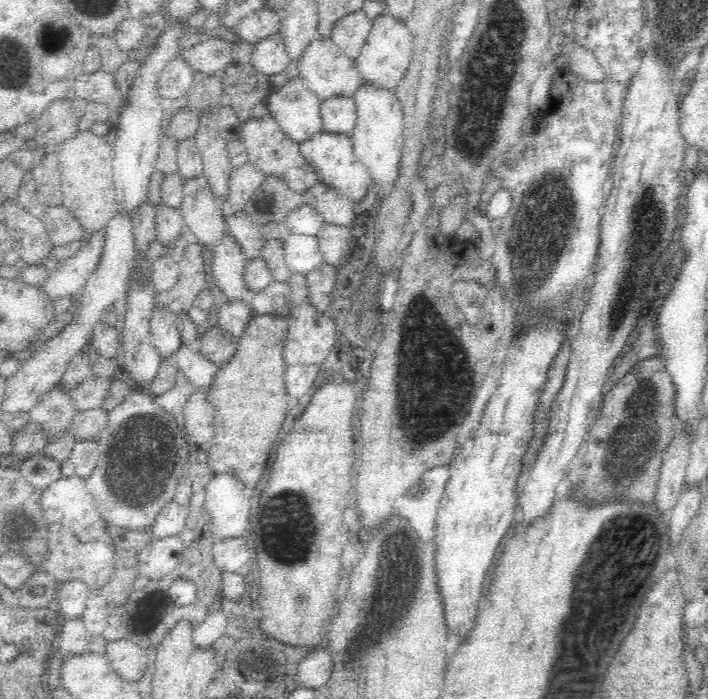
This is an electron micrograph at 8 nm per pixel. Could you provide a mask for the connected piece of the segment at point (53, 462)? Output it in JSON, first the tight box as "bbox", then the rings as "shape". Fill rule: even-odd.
{"bbox":[16,451,62,488],"shape":[[[35,451],[34,454],[16,461],[17,470],[20,470],[22,476],[26,476],[36,488],[48,488],[52,482],[62,478],[61,463],[51,456],[46,456],[44,451]],[[18,462],[22,462],[22,468],[18,466]]]}

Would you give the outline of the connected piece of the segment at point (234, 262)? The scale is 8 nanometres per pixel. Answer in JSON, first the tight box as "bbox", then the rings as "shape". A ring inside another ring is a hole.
{"bbox":[212,235,249,302],"shape":[[[226,235],[216,248],[212,264],[212,282],[219,288],[220,299],[227,302],[245,298],[249,294],[249,286],[246,286],[247,282],[244,280],[244,268],[248,260],[240,252],[238,243],[230,236]]]}

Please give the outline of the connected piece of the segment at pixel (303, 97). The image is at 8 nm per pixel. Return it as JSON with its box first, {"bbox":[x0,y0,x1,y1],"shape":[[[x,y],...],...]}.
{"bbox":[262,78,323,143],"shape":[[[299,78],[290,79],[281,90],[266,89],[262,91],[262,96],[267,101],[268,110],[275,116],[280,128],[292,140],[303,143],[323,131],[320,98],[305,88]]]}

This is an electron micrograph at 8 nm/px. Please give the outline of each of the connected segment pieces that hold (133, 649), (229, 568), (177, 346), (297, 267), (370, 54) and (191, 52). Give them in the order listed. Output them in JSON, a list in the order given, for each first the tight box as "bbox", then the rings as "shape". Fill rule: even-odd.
[{"bbox":[106,640,148,680],"shape":[[[118,640],[118,642],[108,642],[108,650],[106,656],[110,660],[110,666],[116,670],[122,670],[124,678],[130,680],[142,680],[146,672],[148,664],[146,664],[146,652],[132,644],[130,640]]]},{"bbox":[213,538,250,573],"shape":[[[230,538],[213,546],[213,559],[223,573],[236,572],[250,558],[246,538]]]},{"bbox":[150,310,184,360],"shape":[[[160,310],[152,311],[150,342],[164,360],[176,355],[184,346],[178,330],[170,330],[170,326],[172,326],[172,314],[170,312],[164,312],[164,310],[162,312]]]},{"bbox":[284,236,322,274],"shape":[[[292,236],[286,240],[284,246],[286,252],[286,264],[294,272],[308,274],[312,268],[318,268],[322,264],[322,254],[316,236]]]},{"bbox":[355,14,413,92],"shape":[[[381,14],[375,18],[370,40],[364,44],[355,62],[368,87],[378,88],[379,91],[384,92],[395,92],[404,80],[404,75],[413,60],[413,53],[412,39],[405,24],[396,22],[386,14]]]},{"bbox":[182,36,234,75],"shape":[[[212,36],[192,48],[186,48],[182,55],[196,72],[214,75],[229,66],[233,60],[233,50],[234,46],[230,42],[220,40],[219,36]]]}]

